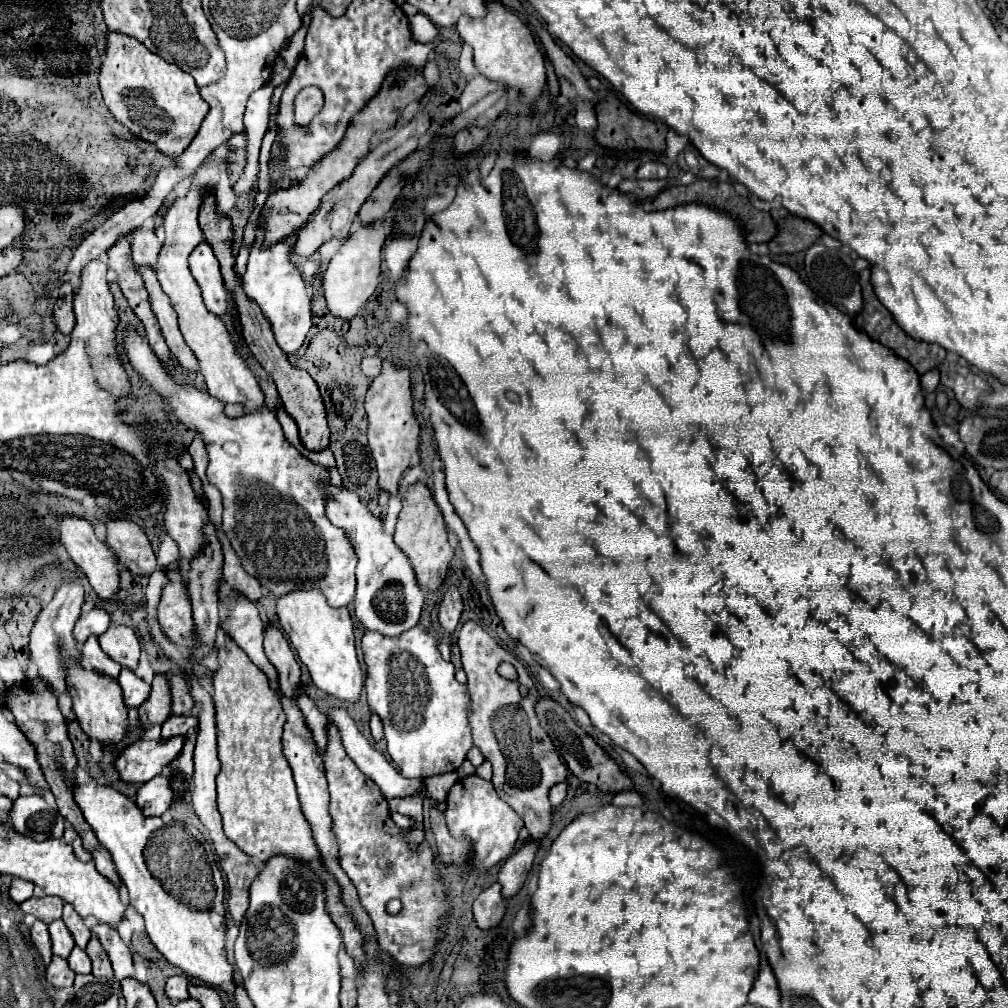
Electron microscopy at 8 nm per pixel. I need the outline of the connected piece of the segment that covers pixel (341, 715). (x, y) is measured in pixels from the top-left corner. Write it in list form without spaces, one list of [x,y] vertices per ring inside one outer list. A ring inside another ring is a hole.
[[[332,708],[328,716],[330,716],[330,722],[338,726],[340,736],[342,736],[342,744],[344,744],[348,756],[356,762],[356,766],[358,766],[368,778],[372,778],[372,780],[380,786],[380,790],[382,790],[382,794],[384,794],[386,798],[394,798],[394,796],[412,796],[412,794],[422,794],[422,792],[424,792],[424,780],[402,776],[378,750],[374,750],[374,748],[368,744],[368,740],[358,732],[354,720],[350,718],[350,714],[348,714],[346,710],[342,710],[342,708]]]

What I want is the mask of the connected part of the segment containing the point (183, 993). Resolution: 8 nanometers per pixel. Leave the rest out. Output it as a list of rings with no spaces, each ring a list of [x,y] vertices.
[[[170,976],[166,980],[166,986],[164,986],[164,992],[170,1000],[178,1002],[178,1000],[186,1000],[188,998],[188,980],[186,976]]]

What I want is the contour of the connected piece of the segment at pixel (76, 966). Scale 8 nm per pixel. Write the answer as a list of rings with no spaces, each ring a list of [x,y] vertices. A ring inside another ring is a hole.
[[[78,946],[72,950],[72,954],[68,958],[68,964],[76,974],[90,974],[90,970],[92,970],[92,962],[90,962],[88,954]]]

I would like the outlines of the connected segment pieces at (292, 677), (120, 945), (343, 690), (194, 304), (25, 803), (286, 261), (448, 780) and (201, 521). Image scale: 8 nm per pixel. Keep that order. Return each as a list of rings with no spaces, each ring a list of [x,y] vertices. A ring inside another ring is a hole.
[[[268,624],[264,628],[264,650],[268,660],[276,666],[278,676],[280,676],[280,686],[284,696],[290,696],[296,700],[296,692],[300,688],[298,680],[300,680],[300,662],[294,654],[294,650],[290,648],[286,636],[280,632],[278,626]]]
[[[96,924],[92,928],[98,934],[100,944],[104,946],[106,954],[112,960],[112,968],[114,968],[114,976],[118,980],[126,980],[126,978],[134,978],[134,966],[132,966],[132,952],[130,948],[122,942],[122,938],[118,936],[118,932],[110,926],[104,924]]]
[[[306,590],[280,596],[276,602],[276,612],[284,634],[298,652],[298,658],[308,666],[314,686],[330,696],[336,696],[338,700],[358,702],[364,686],[364,670],[358,660],[354,626],[348,608],[336,610],[328,606],[318,590]]]
[[[216,164],[200,166],[192,178],[192,188],[184,198],[178,198],[164,216],[164,232],[166,242],[160,250],[156,274],[162,290],[170,296],[174,310],[178,312],[178,324],[184,334],[184,340],[196,354],[200,362],[200,372],[206,378],[208,394],[224,404],[240,404],[244,408],[244,414],[256,412],[264,406],[264,394],[260,392],[256,376],[248,370],[248,364],[244,362],[236,340],[224,326],[224,322],[218,316],[212,316],[212,312],[206,310],[204,300],[200,296],[200,286],[192,278],[188,270],[188,256],[192,250],[202,242],[202,230],[198,226],[198,208],[204,198],[202,186],[216,186],[220,180],[220,172]]]
[[[44,794],[20,796],[10,812],[10,824],[16,832],[32,840],[60,838],[64,832],[64,818],[58,808],[52,806]]]
[[[264,220],[260,222],[260,230],[256,232],[256,244],[250,250],[250,258],[248,258],[248,270],[242,276],[242,286],[248,294],[248,298],[252,298],[264,312],[264,316],[270,320],[276,342],[280,344],[280,348],[290,356],[294,354],[302,342],[306,340],[306,334],[312,326],[312,312],[310,312],[310,296],[306,294],[306,286],[304,280],[298,272],[298,268],[294,266],[294,262],[290,260],[292,256],[292,242],[288,242],[288,238],[282,238],[280,242],[262,248],[266,230],[264,230]]]
[[[448,772],[448,774],[440,774],[440,776],[430,776],[430,780],[428,780],[430,796],[434,800],[446,800],[448,790],[456,784],[456,780],[458,780],[456,772]]]
[[[160,456],[158,458],[158,466],[156,466],[158,474],[164,480],[164,486],[168,490],[168,508],[164,514],[164,524],[166,524],[166,532],[168,536],[178,544],[182,558],[194,560],[206,546],[206,536],[204,536],[204,528],[208,524],[208,510],[206,506],[202,506],[202,502],[196,498],[196,492],[190,484],[190,476],[188,472],[170,456]]]

